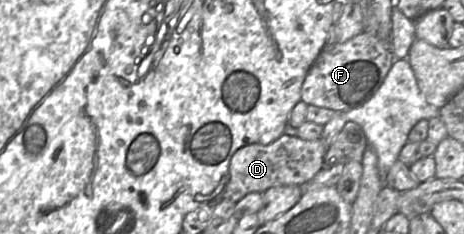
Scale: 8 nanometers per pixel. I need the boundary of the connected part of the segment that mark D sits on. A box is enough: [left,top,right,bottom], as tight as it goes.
[217,134,326,202]

